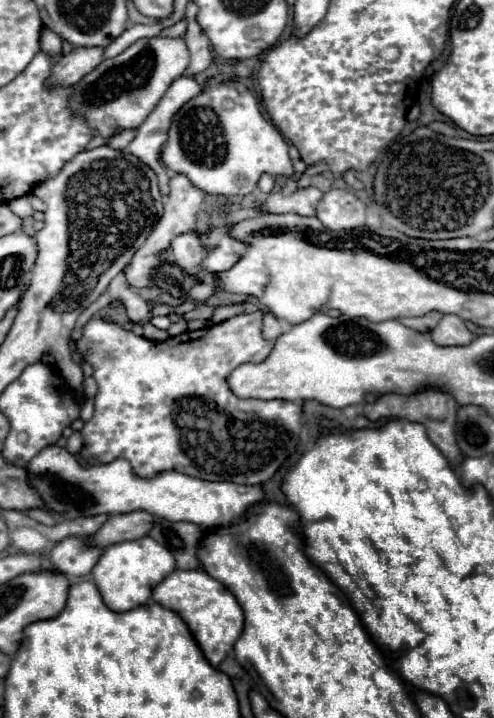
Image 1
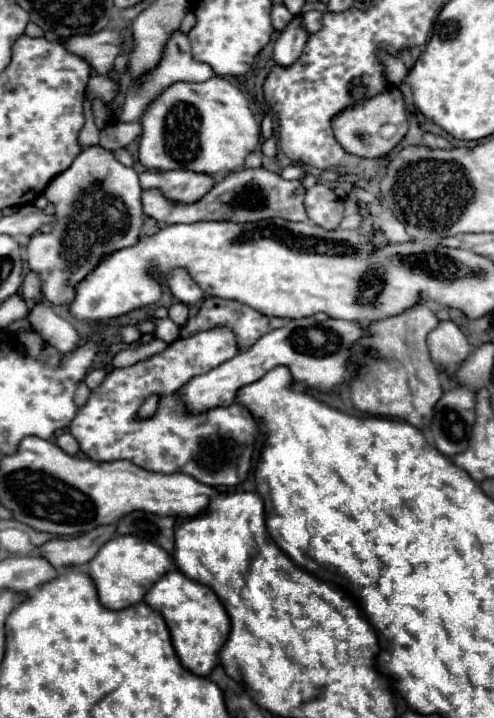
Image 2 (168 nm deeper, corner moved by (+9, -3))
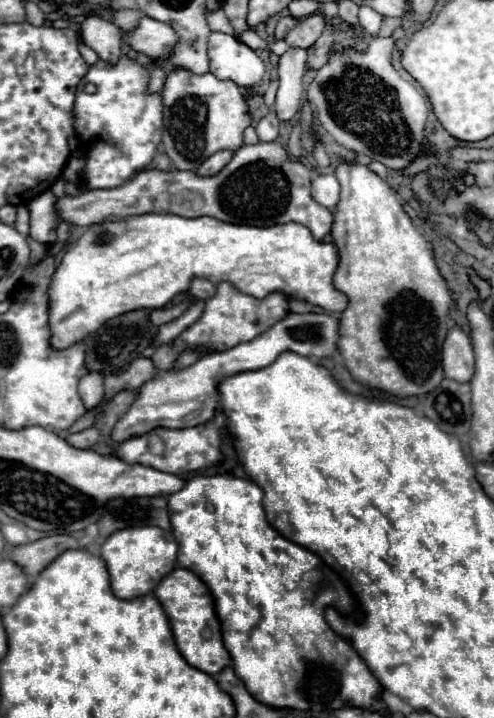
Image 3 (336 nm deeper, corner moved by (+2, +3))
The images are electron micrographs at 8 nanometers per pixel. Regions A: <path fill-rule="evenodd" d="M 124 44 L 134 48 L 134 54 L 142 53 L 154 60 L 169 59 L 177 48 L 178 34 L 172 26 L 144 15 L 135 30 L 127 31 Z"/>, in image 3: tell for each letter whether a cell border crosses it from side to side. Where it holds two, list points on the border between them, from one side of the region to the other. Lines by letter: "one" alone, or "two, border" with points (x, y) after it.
A: one

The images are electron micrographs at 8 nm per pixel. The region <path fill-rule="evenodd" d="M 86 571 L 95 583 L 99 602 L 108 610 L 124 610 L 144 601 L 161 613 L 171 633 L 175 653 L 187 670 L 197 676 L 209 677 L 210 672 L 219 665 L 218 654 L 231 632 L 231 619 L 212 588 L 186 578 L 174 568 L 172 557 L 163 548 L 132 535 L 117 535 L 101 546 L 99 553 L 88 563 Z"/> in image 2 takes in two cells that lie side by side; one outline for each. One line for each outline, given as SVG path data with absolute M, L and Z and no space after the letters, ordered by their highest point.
M117 535L101 546L86 571L95 583L99 602L108 610L118 611L144 601L151 586L173 567L172 557L160 546L132 535Z
M173 567L151 586L144 602L163 616L181 664L197 676L209 677L219 665L219 651L231 632L231 619L212 588L186 578Z

